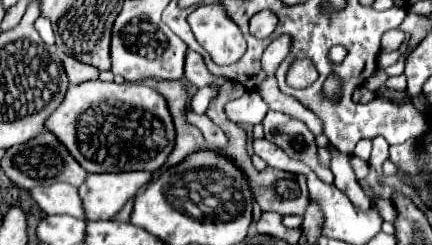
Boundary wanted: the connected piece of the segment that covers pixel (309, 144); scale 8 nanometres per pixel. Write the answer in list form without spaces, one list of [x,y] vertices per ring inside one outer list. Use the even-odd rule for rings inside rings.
[[[268,112],[264,118],[264,138],[268,138],[272,144],[280,146],[288,156],[300,158],[302,162],[308,162],[316,170],[316,174],[332,184],[334,176],[328,168],[322,168],[316,156],[316,144],[314,144],[314,134],[302,124],[300,120],[294,120],[286,114],[280,112]]]

